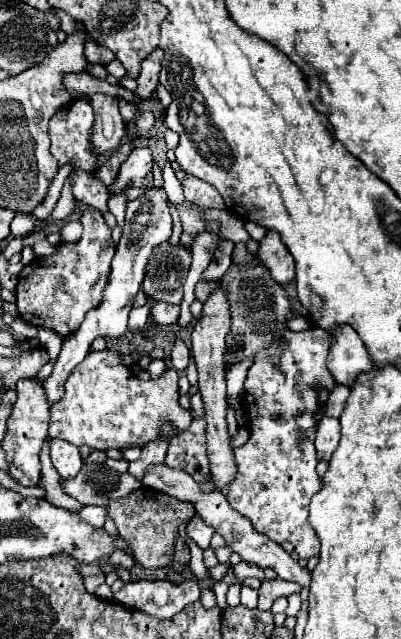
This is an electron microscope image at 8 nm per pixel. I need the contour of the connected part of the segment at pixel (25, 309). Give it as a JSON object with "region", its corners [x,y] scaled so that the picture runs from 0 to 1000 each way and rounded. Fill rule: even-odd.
{"region":[[[212,327],[202,349],[207,371],[192,380],[152,380],[132,399],[82,405],[47,427],[42,480],[52,499],[87,512],[122,512],[152,527],[197,515],[217,484],[232,484],[247,471],[287,396],[277,358],[242,327]]]}

